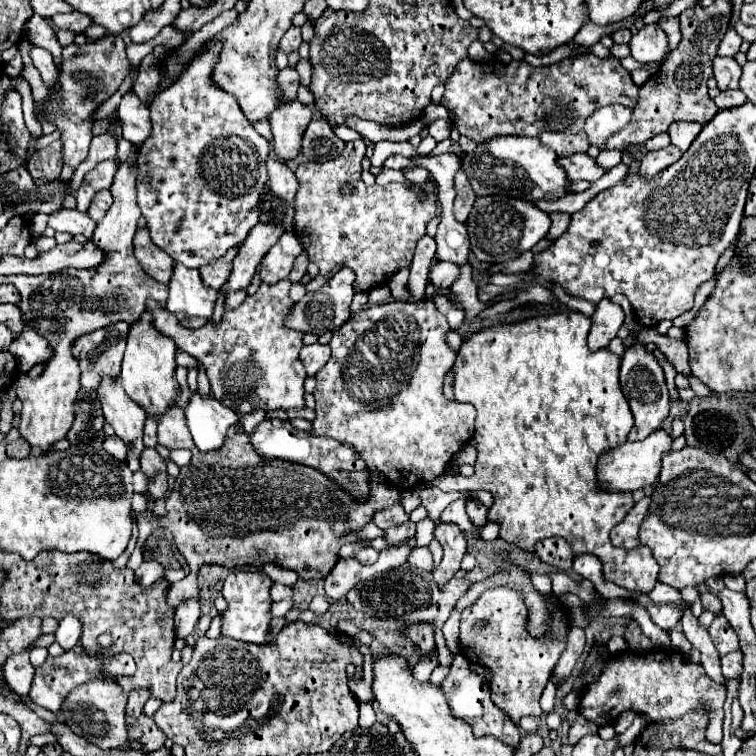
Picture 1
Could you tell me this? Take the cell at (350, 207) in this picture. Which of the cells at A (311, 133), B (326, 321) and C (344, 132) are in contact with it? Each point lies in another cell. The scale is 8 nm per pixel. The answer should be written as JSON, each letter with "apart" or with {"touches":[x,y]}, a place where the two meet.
{"A":{"touches":[331,159]},"B":{"touches":[354,277]},"C":{"touches":[354,140]}}

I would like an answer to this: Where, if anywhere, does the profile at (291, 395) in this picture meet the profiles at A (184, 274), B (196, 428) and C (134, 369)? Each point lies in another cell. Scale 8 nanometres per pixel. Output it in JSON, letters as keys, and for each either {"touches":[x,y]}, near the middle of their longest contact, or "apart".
{"A":{"touches":[170,312]},"B":{"touches":[224,404]},"C":{"touches":[161,331]}}

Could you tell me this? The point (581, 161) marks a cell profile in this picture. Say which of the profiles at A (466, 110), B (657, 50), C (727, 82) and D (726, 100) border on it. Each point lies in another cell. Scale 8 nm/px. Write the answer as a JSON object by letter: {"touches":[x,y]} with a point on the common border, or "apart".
{"A":{"touches":[571,155]},"B":"apart","C":"apart","D":"apart"}

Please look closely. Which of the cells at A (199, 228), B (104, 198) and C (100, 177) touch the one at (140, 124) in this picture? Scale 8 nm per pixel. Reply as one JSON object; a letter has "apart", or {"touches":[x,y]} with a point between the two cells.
{"A":{"touches":[150,127]},"B":"apart","C":"apart"}

